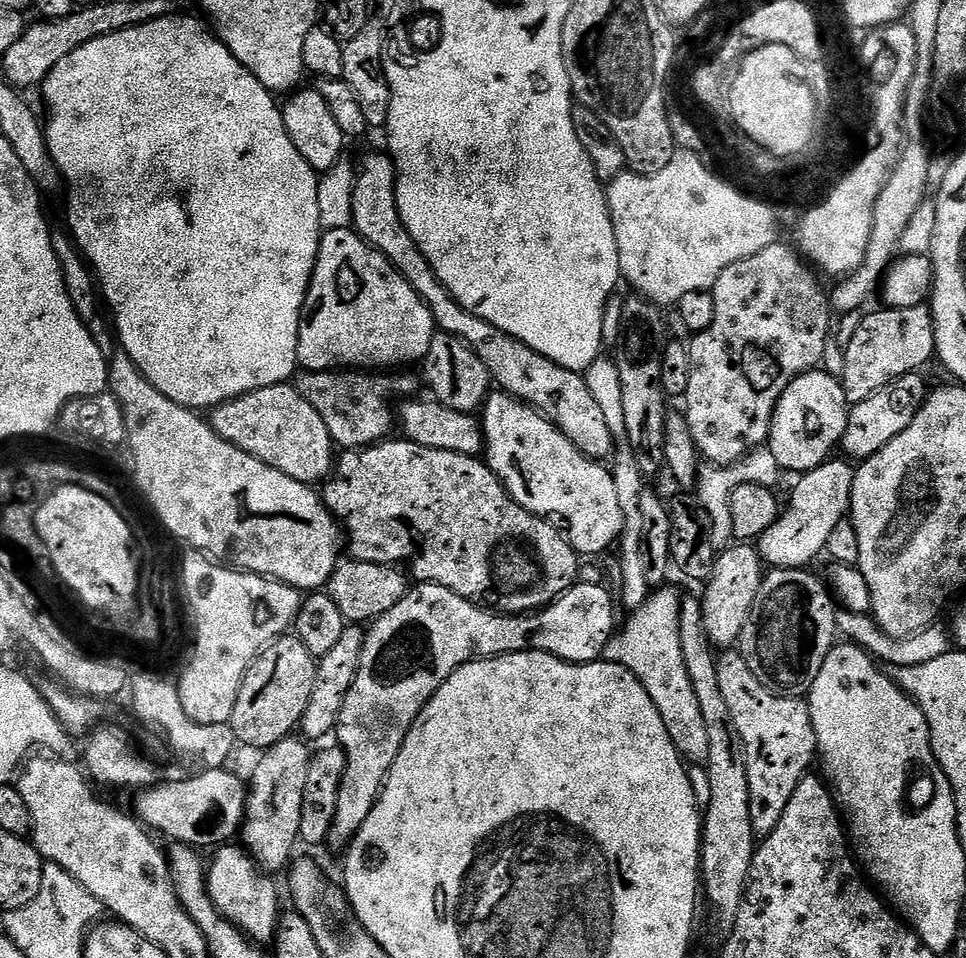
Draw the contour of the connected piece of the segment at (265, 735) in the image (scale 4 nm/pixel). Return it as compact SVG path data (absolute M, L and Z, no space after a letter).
M285 634L273 640L256 657L242 678L230 721L236 739L243 747L245 744L248 748L263 750L297 731L306 714L306 706L310 706L310 694L314 694L317 663L317 657L306 650L295 634Z

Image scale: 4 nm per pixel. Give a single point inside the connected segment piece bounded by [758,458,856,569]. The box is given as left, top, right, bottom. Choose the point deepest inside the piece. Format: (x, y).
(823, 497)

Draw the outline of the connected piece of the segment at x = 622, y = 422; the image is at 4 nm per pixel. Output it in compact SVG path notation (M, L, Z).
M615 359L595 360L588 367L588 371L583 373L583 378L586 386L590 386L590 394L594 394L594 399L602 409L602 414L606 414L606 426L610 426L610 434L616 443L614 448L616 465L611 465L610 471L614 478L614 490L618 493L618 502L622 505L622 514L624 515L624 534L618 541L618 549L620 548L620 592L624 595L624 604L628 610L635 610L644 605L650 594L642 562L642 506L640 505L642 494L646 490L646 478L640 472L634 450L628 444L626 414L622 406L622 378L618 374Z

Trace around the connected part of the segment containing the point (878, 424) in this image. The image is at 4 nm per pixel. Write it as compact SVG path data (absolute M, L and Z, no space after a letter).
M919 371L906 374L883 388L881 392L875 392L870 398L851 405L848 425L842 441L842 452L844 448L845 457L856 462L867 460L869 456L878 454L878 450L882 450L882 446L886 446L886 442L890 442L895 436L902 434L902 430L906 430L906 426L910 426L910 422L914 422L914 414L918 414L918 410L924 405L924 399L927 398L930 391L930 384L927 384L920 376L923 375Z

